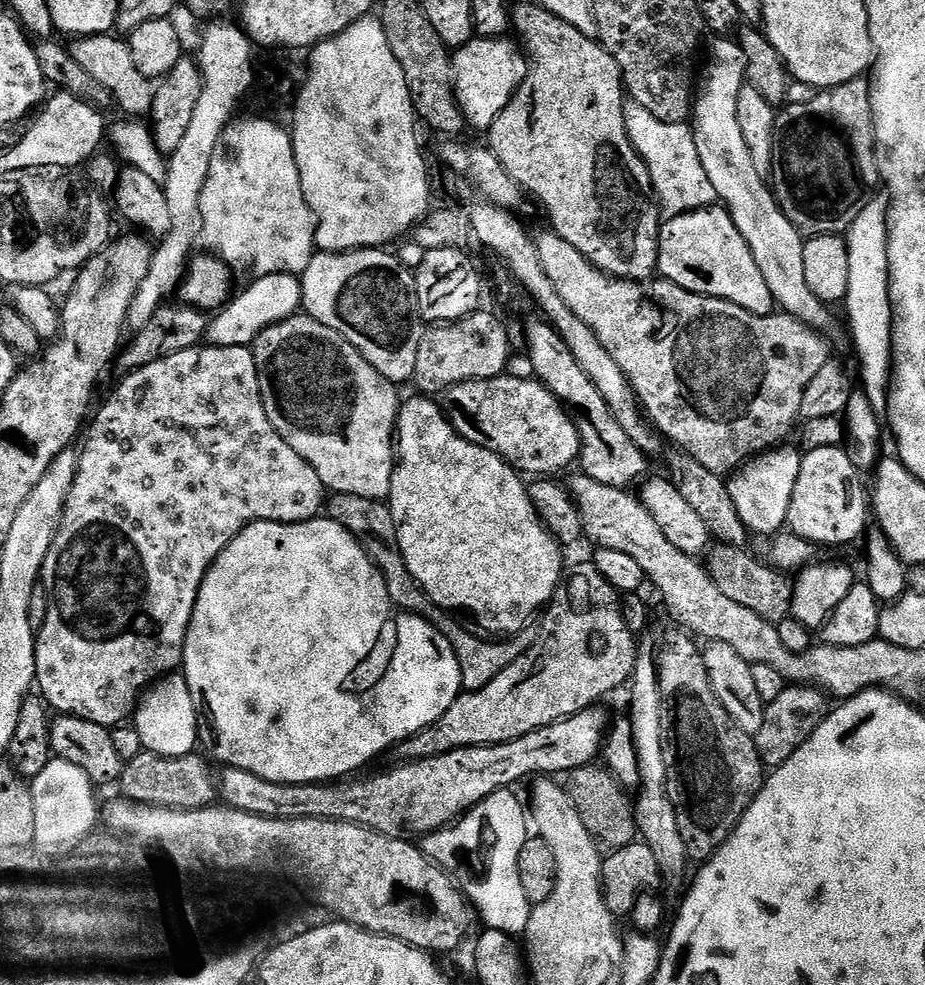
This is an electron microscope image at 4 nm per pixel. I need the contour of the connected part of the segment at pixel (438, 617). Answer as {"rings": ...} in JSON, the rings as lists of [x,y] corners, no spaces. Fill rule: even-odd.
{"rings":[[[386,579],[386,590],[388,591],[389,598],[392,599],[393,604],[397,608],[420,616],[424,620],[429,620],[448,639],[450,646],[454,650],[454,654],[458,658],[458,666],[462,674],[460,687],[464,692],[477,692],[486,687],[490,682],[494,682],[494,678],[498,678],[498,674],[502,674],[502,670],[506,670],[506,666],[510,666],[510,662],[517,660],[532,644],[534,636],[531,631],[528,633],[528,630],[521,630],[509,635],[507,638],[497,639],[500,640],[497,644],[491,644],[488,640],[479,640],[478,637],[471,636],[468,632],[463,632],[452,621],[455,619],[445,609],[436,607],[428,599],[426,593],[422,591],[419,584],[415,582],[407,583],[395,584],[394,579]]]}

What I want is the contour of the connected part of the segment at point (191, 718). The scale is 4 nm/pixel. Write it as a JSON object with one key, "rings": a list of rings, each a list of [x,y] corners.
{"rings":[[[182,674],[161,676],[144,689],[136,702],[134,727],[138,730],[138,738],[142,738],[144,751],[156,756],[164,756],[169,760],[191,756],[197,751],[196,711],[190,698],[190,688]]]}

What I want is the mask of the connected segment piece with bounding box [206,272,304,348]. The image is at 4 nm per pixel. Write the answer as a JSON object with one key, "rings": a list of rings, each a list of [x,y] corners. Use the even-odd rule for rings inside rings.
{"rings":[[[279,272],[273,276],[253,279],[251,282],[253,284],[245,292],[240,292],[237,296],[235,293],[223,309],[217,311],[209,319],[206,337],[209,345],[217,348],[222,346],[249,347],[256,343],[262,330],[295,316],[301,311],[304,298],[301,277],[287,276],[284,272]]]}

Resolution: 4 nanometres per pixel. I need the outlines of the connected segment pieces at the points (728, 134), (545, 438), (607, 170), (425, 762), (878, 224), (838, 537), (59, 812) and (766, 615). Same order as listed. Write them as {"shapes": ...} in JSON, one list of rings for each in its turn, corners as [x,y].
{"shapes":[[[[732,38],[713,39],[712,49],[709,50],[708,65],[704,68],[704,77],[699,77],[698,87],[694,92],[694,103],[690,117],[690,127],[694,134],[694,142],[698,146],[698,158],[702,162],[702,170],[716,191],[716,199],[727,208],[732,216],[734,226],[738,226],[738,234],[746,238],[750,250],[754,254],[754,262],[758,262],[758,270],[762,270],[762,278],[766,278],[766,286],[770,286],[775,307],[781,313],[801,320],[808,328],[815,328],[821,334],[828,334],[832,328],[832,316],[829,305],[823,304],[810,288],[806,286],[805,271],[802,270],[802,250],[805,237],[786,218],[780,210],[771,187],[765,177],[754,170],[754,162],[750,158],[750,150],[746,150],[746,141],[742,138],[742,129],[738,126],[738,94],[746,83],[744,75],[744,55],[739,43]]],[[[505,374],[489,380],[462,382],[443,393],[442,411],[459,436],[498,454],[521,474],[529,472],[532,478],[552,478],[557,475],[555,472],[577,463],[580,436],[576,433],[575,423],[560,401],[535,378],[523,380]]],[[[535,2],[520,4],[511,9],[512,27],[511,31],[516,32],[515,39],[526,57],[526,71],[524,81],[518,86],[518,90],[510,98],[506,110],[494,118],[491,128],[487,129],[487,147],[492,149],[496,155],[496,161],[502,166],[509,178],[515,182],[517,188],[525,193],[532,192],[532,196],[544,207],[544,212],[548,215],[551,231],[562,237],[566,242],[578,250],[585,259],[590,261],[594,267],[604,272],[607,276],[614,276],[618,280],[638,280],[647,282],[653,279],[660,263],[660,229],[662,227],[662,213],[654,203],[652,190],[652,179],[648,173],[648,168],[644,165],[636,147],[630,142],[628,131],[626,130],[626,118],[624,117],[624,106],[626,103],[626,93],[624,82],[620,79],[620,67],[618,62],[605,49],[603,44],[597,42],[593,37],[582,34],[570,22],[562,22],[554,14],[550,14],[542,6]]],[[[600,706],[587,708],[570,718],[542,726],[542,730],[522,734],[522,738],[514,738],[514,742],[459,748],[434,758],[400,762],[397,768],[381,776],[368,776],[365,780],[279,784],[258,778],[258,774],[246,770],[225,767],[224,773],[218,776],[218,796],[229,808],[258,814],[262,818],[337,820],[399,840],[423,838],[459,820],[465,812],[490,798],[490,794],[511,789],[516,786],[512,784],[527,776],[556,774],[552,772],[567,774],[593,763],[601,755],[610,728],[610,719],[602,709]]],[[[884,194],[873,195],[868,205],[854,218],[846,233],[848,257],[850,258],[850,286],[844,295],[842,308],[848,311],[848,328],[852,331],[852,344],[860,359],[860,380],[862,391],[873,411],[887,413],[888,389],[890,387],[890,311],[891,301],[888,294],[888,197]]],[[[843,447],[823,448],[822,450],[803,453],[798,470],[798,480],[794,482],[794,494],[790,498],[787,527],[798,538],[809,540],[817,546],[848,544],[851,540],[858,539],[860,535],[861,539],[866,532],[864,523],[870,520],[870,508],[866,503],[865,493],[863,496],[859,486],[856,485],[856,479],[858,479],[858,473],[852,467],[847,451]]],[[[53,758],[46,766],[46,770],[42,770],[42,774],[31,780],[30,787],[34,802],[34,834],[37,845],[48,850],[55,849],[55,844],[71,846],[86,838],[97,827],[97,789],[91,778],[82,770],[78,770],[78,766]]],[[[717,543],[709,547],[706,553],[708,576],[718,586],[726,598],[738,602],[738,606],[746,606],[746,610],[754,610],[764,620],[779,622],[789,619],[792,611],[792,584],[789,577],[778,574],[776,569],[761,562],[751,551],[735,544]]]]}

